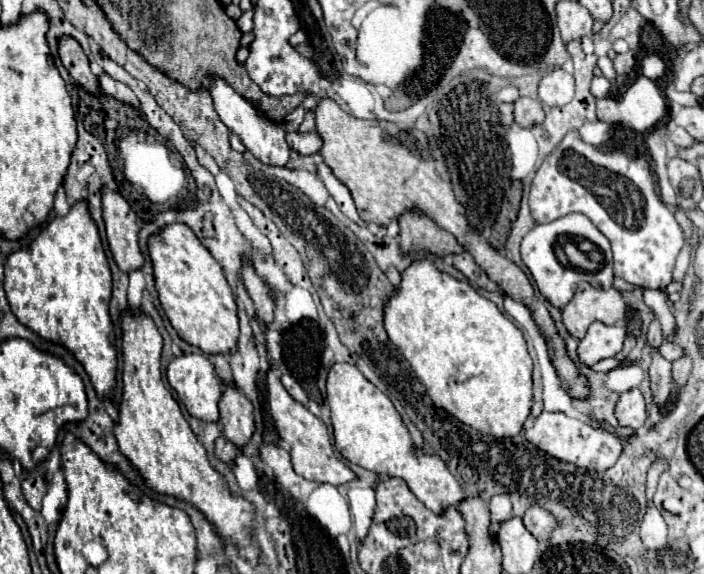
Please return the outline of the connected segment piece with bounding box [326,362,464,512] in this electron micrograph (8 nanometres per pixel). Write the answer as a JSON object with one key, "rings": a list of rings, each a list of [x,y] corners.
{"rings":[[[332,364],[326,378],[326,392],[332,410],[334,446],[346,460],[380,476],[402,478],[416,498],[432,512],[442,512],[448,504],[456,506],[464,498],[458,480],[450,474],[440,456],[416,454],[410,432],[390,398],[382,394],[372,382],[368,382],[354,364]]]}

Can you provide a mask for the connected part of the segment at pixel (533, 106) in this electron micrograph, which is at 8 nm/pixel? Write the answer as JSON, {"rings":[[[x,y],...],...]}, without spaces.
{"rings":[[[518,98],[514,102],[514,120],[522,128],[532,128],[544,122],[544,108],[534,98]]]}

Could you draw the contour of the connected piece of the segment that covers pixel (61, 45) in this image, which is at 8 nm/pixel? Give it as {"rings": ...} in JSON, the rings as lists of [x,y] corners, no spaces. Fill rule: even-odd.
{"rings":[[[60,36],[58,38],[58,54],[70,76],[84,86],[92,94],[100,94],[100,84],[98,78],[90,72],[88,66],[88,56],[84,54],[82,46],[72,38],[72,36]]]}

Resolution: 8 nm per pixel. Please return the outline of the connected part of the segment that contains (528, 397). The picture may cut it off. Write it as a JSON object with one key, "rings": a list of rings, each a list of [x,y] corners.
{"rings":[[[428,258],[414,260],[400,272],[400,284],[384,304],[384,328],[436,406],[470,428],[496,438],[516,436],[522,430],[532,406],[532,358],[528,356],[526,340],[514,322],[508,320],[494,302],[480,296],[472,284],[438,270]]]}

